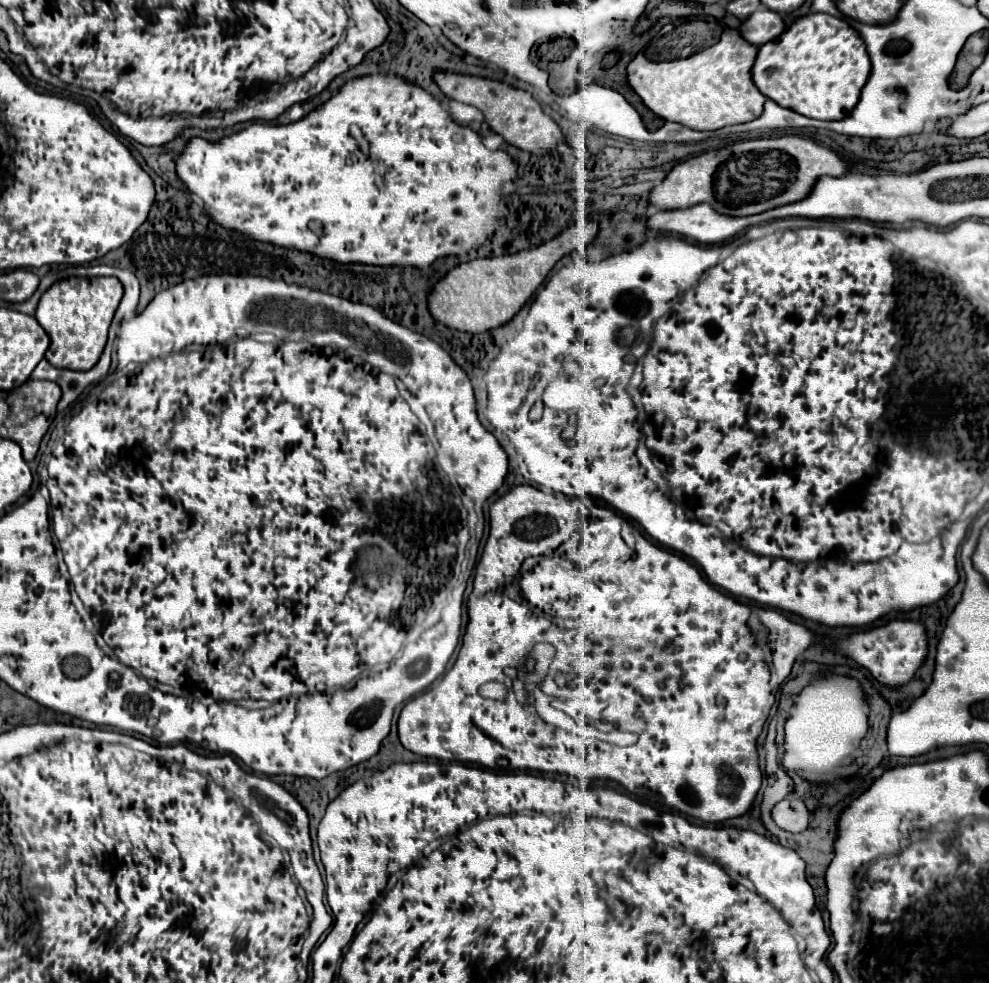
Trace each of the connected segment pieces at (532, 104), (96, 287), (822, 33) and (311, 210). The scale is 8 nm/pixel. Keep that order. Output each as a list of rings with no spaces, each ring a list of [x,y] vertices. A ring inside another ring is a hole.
[[[436,69],[432,77],[434,77],[434,83],[440,87],[440,91],[446,97],[478,107],[484,113],[484,119],[490,125],[490,129],[500,133],[510,145],[516,145],[530,153],[542,155],[542,153],[548,153],[550,149],[554,149],[556,143],[562,141],[560,127],[548,115],[542,113],[538,101],[524,89],[516,89],[504,81],[462,75],[462,73],[454,73],[454,71],[440,71],[440,69]]]
[[[92,277],[92,279],[64,279],[54,283],[40,299],[36,319],[50,337],[46,359],[58,369],[88,371],[92,369],[108,339],[108,327],[122,299],[122,283],[116,277]]]
[[[800,17],[776,41],[762,45],[752,77],[762,95],[804,117],[836,121],[852,113],[870,75],[870,57],[860,33],[838,17]],[[776,65],[772,75],[764,71]]]
[[[374,73],[374,75],[362,75],[356,79],[346,81],[344,85],[338,87],[338,91],[320,107],[310,111],[304,119],[288,123],[288,125],[272,125],[272,123],[252,123],[250,127],[222,137],[220,141],[206,141],[202,137],[192,137],[182,155],[176,159],[176,173],[182,179],[184,187],[188,193],[194,197],[202,199],[202,209],[210,221],[216,225],[228,229],[228,231],[238,231],[240,235],[260,241],[260,243],[270,243],[276,247],[286,247],[286,249],[296,249],[304,251],[310,255],[316,255],[320,259],[336,261],[336,263],[362,263],[362,265],[376,265],[376,267],[416,267],[416,269],[426,269],[430,267],[436,259],[448,257],[448,255],[468,255],[470,251],[478,249],[484,241],[488,241],[502,225],[504,221],[512,215],[508,203],[504,201],[502,185],[508,181],[520,179],[520,165],[506,153],[506,151],[490,151],[482,143],[482,135],[472,131],[470,127],[458,125],[448,111],[440,105],[438,99],[434,99],[428,91],[418,87],[416,83],[404,81],[396,73]],[[352,125],[358,125],[360,131],[364,133],[364,139],[370,145],[368,155],[364,155],[356,141],[348,135],[348,129]]]

